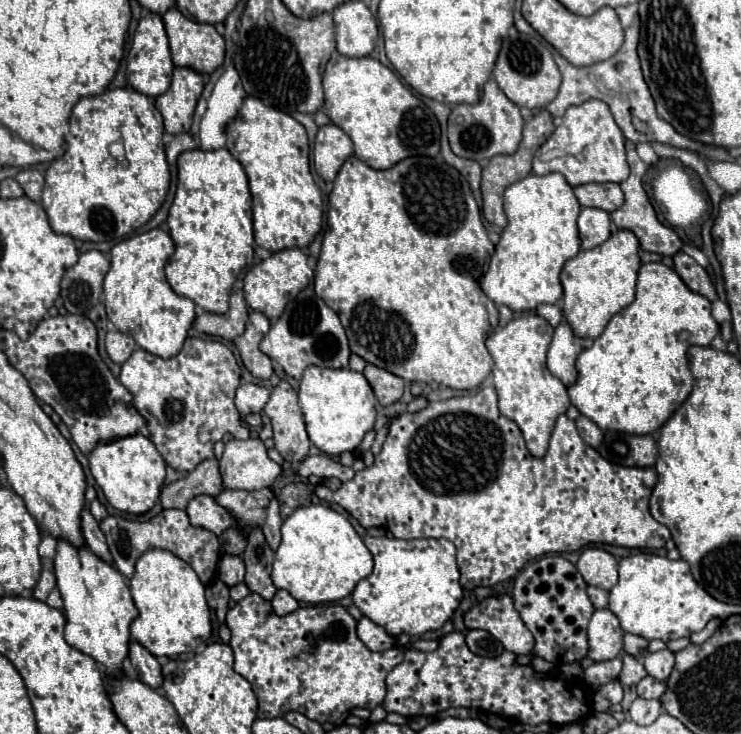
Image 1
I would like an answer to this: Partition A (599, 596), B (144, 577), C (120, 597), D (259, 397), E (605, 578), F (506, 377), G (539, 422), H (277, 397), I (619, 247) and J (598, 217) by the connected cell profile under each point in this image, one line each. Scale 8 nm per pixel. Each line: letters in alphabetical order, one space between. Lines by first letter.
A
B
C
D
E
F G
H
I
J

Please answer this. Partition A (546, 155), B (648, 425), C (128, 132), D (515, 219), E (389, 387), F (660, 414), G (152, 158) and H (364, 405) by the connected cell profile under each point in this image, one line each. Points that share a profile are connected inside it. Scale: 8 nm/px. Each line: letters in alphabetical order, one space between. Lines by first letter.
A
B F
C G
D
E
H

